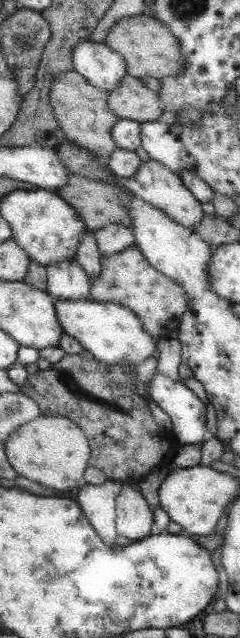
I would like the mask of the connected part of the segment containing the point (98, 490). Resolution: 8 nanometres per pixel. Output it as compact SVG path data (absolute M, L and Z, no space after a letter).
M108 479L102 485L92 485L84 482L77 491L76 500L81 504L82 511L89 516L95 530L107 544L121 544L117 532L117 497L126 485Z

